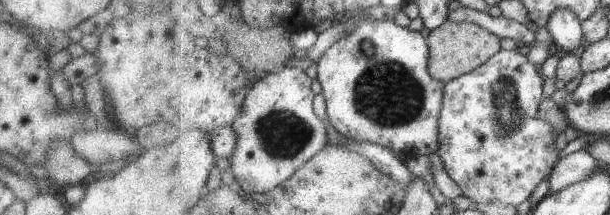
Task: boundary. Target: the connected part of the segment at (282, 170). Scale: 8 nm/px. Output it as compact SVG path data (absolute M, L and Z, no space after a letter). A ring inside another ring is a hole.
M286 67L276 73L263 77L256 84L247 101L243 114L237 118L234 128L239 132L239 146L233 154L232 169L238 184L246 193L267 194L290 180L308 161L323 152L329 145L327 120L319 118L315 112L315 98L318 87L303 68Z

